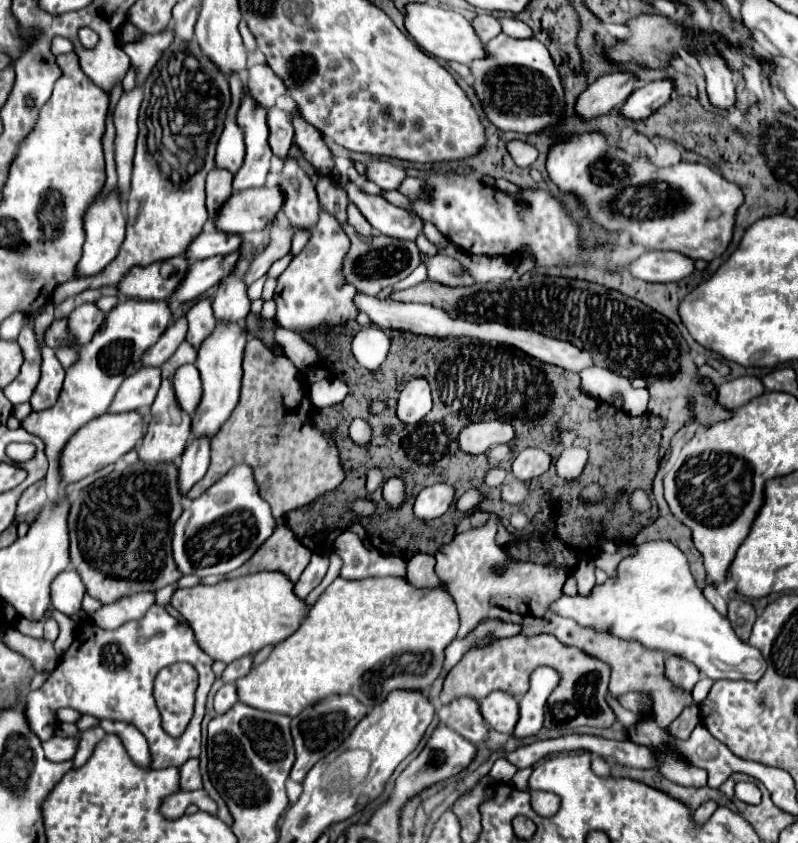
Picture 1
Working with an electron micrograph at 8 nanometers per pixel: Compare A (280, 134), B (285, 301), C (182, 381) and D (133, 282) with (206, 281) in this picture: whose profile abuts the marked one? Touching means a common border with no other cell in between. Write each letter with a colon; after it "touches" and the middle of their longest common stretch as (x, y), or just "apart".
A: apart
B: apart
C: apart
D: touches (179, 282)

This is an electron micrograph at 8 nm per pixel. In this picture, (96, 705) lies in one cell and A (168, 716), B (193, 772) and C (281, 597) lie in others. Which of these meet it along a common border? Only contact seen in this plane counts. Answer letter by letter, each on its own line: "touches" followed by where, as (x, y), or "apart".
A: touches (194, 698)
B: touches (187, 760)
C: touches (197, 643)

